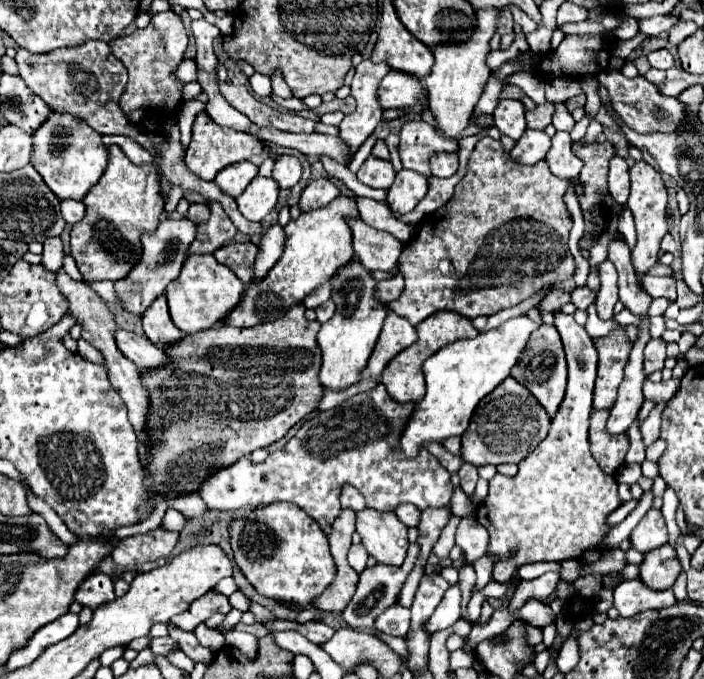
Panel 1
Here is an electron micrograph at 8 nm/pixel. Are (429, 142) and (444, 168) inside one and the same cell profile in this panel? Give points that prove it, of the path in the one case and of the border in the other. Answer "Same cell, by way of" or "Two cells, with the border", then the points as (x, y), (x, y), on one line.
Two cells, with the border (432, 176), (432, 171), (429, 165), (430, 156), (432, 154), (435, 154), (436, 152), (451, 153), (455, 150), (458, 150)

